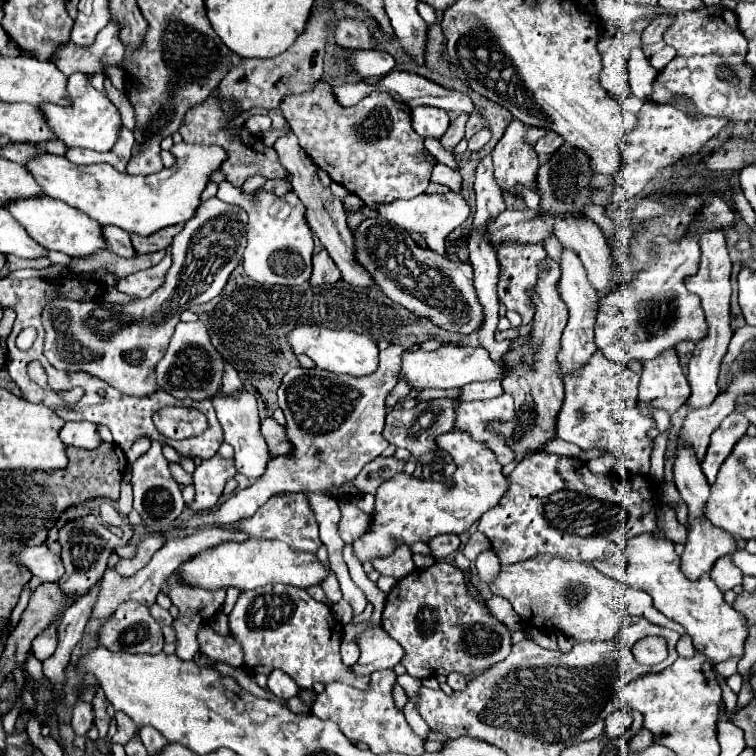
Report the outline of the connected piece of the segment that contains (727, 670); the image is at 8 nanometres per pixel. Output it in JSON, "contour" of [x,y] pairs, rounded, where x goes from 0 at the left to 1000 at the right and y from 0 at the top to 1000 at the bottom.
{"contour":[[[966,868],[963,873],[947,878],[947,886],[950,886],[958,897],[963,897],[963,894],[974,892],[974,878],[976,878],[976,870],[974,870],[974,868]]]}

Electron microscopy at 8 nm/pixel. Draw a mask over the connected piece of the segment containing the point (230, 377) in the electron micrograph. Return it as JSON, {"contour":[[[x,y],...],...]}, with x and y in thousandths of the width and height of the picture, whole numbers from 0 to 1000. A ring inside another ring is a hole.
{"contour":[[[299,476],[299,484],[296,484],[296,497],[294,497],[294,511],[296,511],[296,519],[310,519],[315,513],[320,513],[320,505],[312,495],[312,489],[307,487],[307,481]]]}

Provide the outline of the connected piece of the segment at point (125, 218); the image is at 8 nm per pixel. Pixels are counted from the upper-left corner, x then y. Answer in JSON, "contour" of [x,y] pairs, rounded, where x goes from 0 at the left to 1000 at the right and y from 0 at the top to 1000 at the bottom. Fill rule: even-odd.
{"contour":[[[246,188],[230,190],[225,201],[233,206],[233,217],[201,233],[161,230],[143,217],[106,220],[95,217],[87,206],[74,204],[48,204],[32,217],[32,222],[45,233],[58,257],[108,278],[132,296],[151,296],[167,307],[196,312],[212,302],[254,288],[278,230],[288,225],[299,206],[296,196],[291,193],[265,193]]]}

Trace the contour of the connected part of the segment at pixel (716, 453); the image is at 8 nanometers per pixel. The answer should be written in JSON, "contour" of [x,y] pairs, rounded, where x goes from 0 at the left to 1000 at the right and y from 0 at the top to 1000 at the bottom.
{"contour":[[[968,545],[944,571],[942,571],[942,582],[939,590],[934,595],[934,603],[929,608],[929,624],[937,635],[937,640],[942,640],[947,635],[950,619],[958,611],[958,606],[963,603],[963,595],[968,595],[968,587],[984,577],[989,566],[989,556],[979,548],[979,545]]]}

